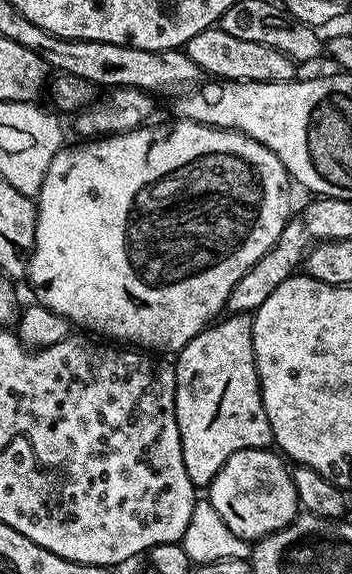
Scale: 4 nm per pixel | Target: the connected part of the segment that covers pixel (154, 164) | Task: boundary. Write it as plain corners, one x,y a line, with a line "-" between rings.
174,121
164,126
143,124
138,129
96,137
84,141
84,146
64,145
57,156
53,156
53,164
49,164
49,172
45,172
45,180
37,195
35,243
27,263
27,278
35,289
34,301
38,305
53,308
53,312
65,316
72,327
79,329
80,326
83,329
80,331
159,356
171,356
183,350
193,336
207,329
224,313
229,292
233,292
233,284
237,284
237,280
241,280
241,276
245,276
245,272
249,272
249,268
253,268
253,264
257,264
257,260
261,260
261,256
273,248
277,236
281,236
293,213
291,194
283,190
289,183
287,169
281,160
277,160
274,152
265,148
265,144
236,130
222,130
200,122

